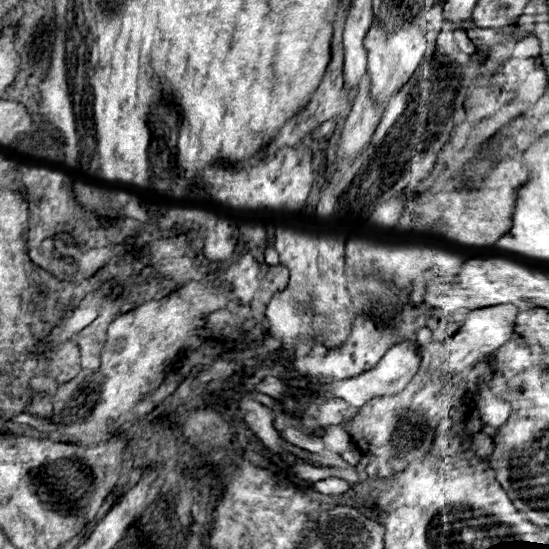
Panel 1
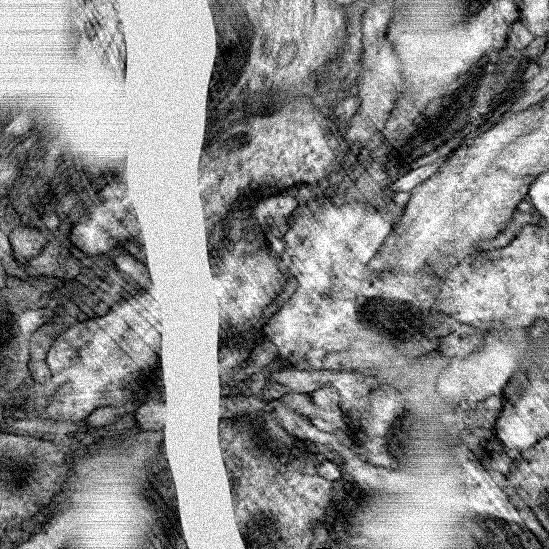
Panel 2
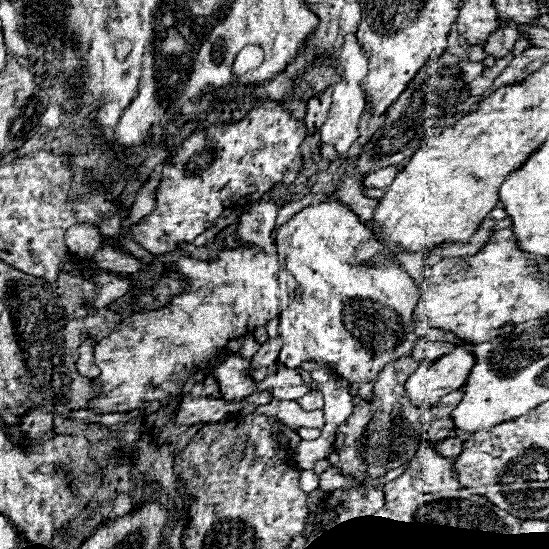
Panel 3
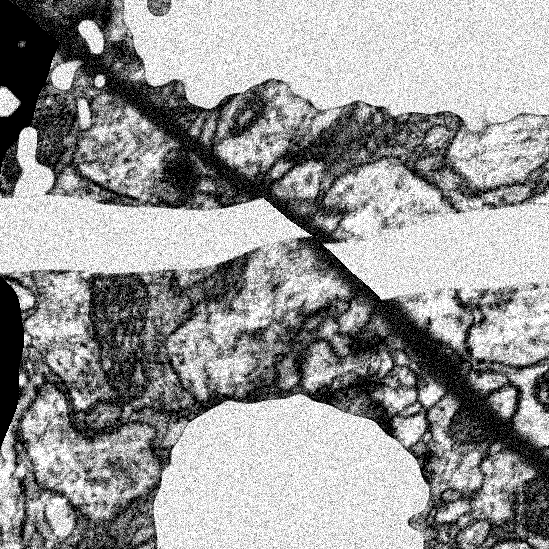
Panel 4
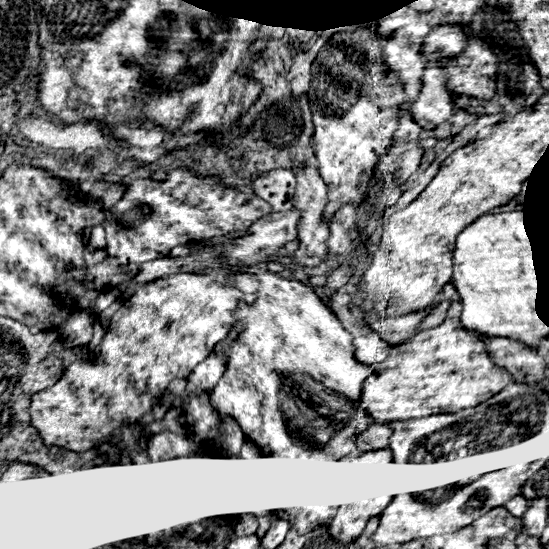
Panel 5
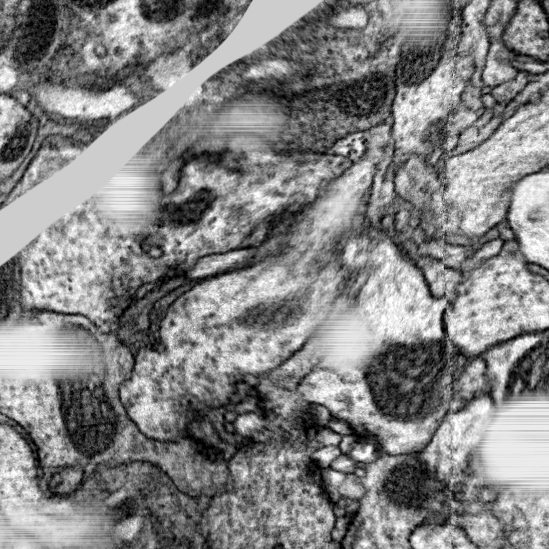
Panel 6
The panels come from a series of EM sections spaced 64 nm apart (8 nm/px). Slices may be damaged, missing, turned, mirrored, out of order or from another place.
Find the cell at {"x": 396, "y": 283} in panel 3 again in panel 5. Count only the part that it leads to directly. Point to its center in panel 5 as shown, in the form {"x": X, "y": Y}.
{"x": 294, "y": 392}

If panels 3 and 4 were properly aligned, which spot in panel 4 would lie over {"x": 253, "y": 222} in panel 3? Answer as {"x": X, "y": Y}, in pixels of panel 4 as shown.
{"x": 301, "y": 181}

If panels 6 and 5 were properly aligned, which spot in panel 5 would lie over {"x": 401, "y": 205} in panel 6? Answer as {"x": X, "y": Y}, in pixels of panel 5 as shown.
{"x": 336, "y": 270}

